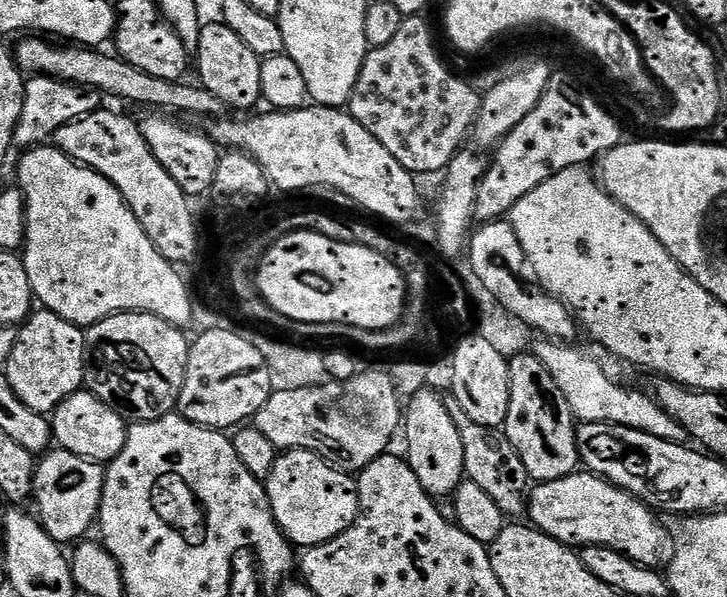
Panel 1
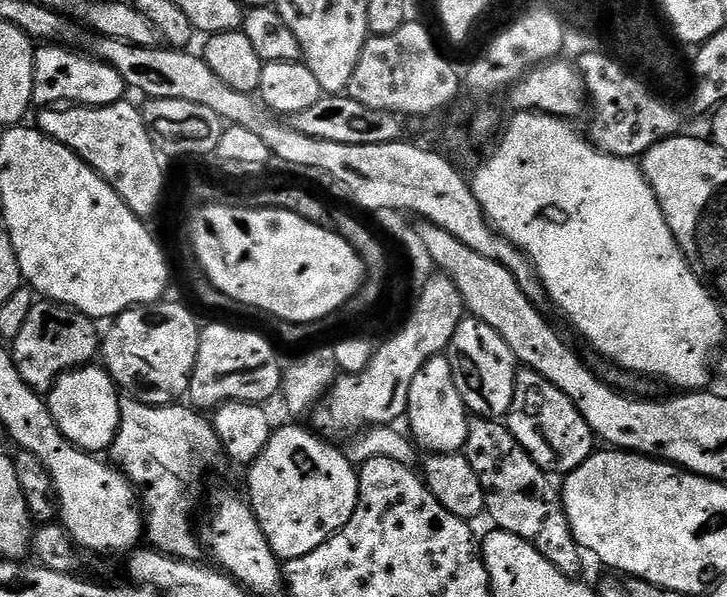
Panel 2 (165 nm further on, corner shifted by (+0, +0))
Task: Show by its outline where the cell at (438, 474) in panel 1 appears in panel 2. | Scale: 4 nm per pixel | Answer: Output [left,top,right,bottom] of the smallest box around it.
[406,355,470,456]

